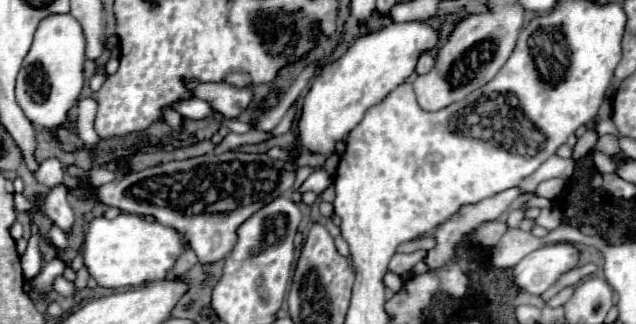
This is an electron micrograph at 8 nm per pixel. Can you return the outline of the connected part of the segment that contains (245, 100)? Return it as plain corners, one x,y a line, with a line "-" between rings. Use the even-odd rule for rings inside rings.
190,82
190,90
196,94
196,98
210,102
220,114
232,118
246,112
254,102
254,94
250,88
234,88
230,84

